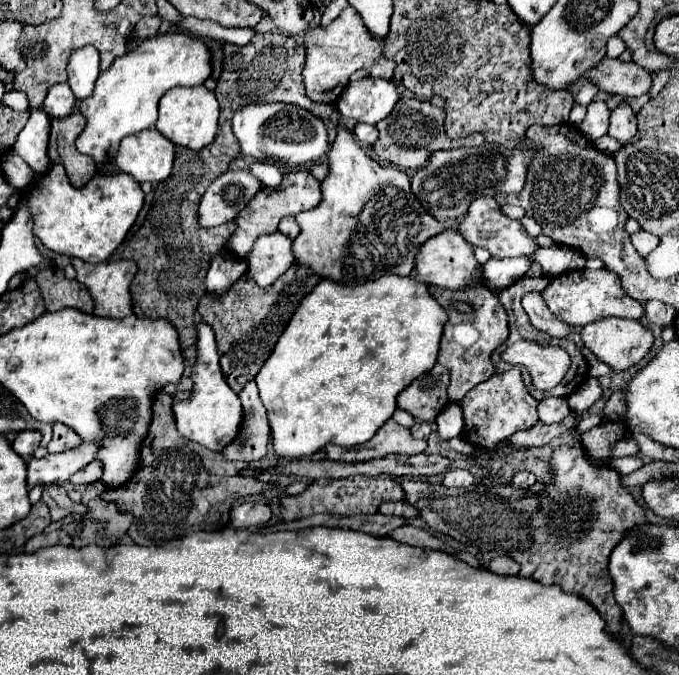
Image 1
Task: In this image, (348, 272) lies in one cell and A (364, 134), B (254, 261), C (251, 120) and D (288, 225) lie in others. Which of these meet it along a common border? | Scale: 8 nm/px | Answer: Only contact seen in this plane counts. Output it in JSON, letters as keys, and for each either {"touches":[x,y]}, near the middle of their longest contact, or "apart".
{"A":{"touches":[357,141]},"B":{"touches":[292,250]},"C":{"touches":[328,149]},"D":{"touches":[299,227]}}

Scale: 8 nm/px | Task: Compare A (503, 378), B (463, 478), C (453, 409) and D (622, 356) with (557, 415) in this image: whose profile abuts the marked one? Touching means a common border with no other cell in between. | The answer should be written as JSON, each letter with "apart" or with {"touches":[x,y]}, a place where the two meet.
{"A":{"touches":[537,412]},"B":"apart","C":"apart","D":"apart"}

